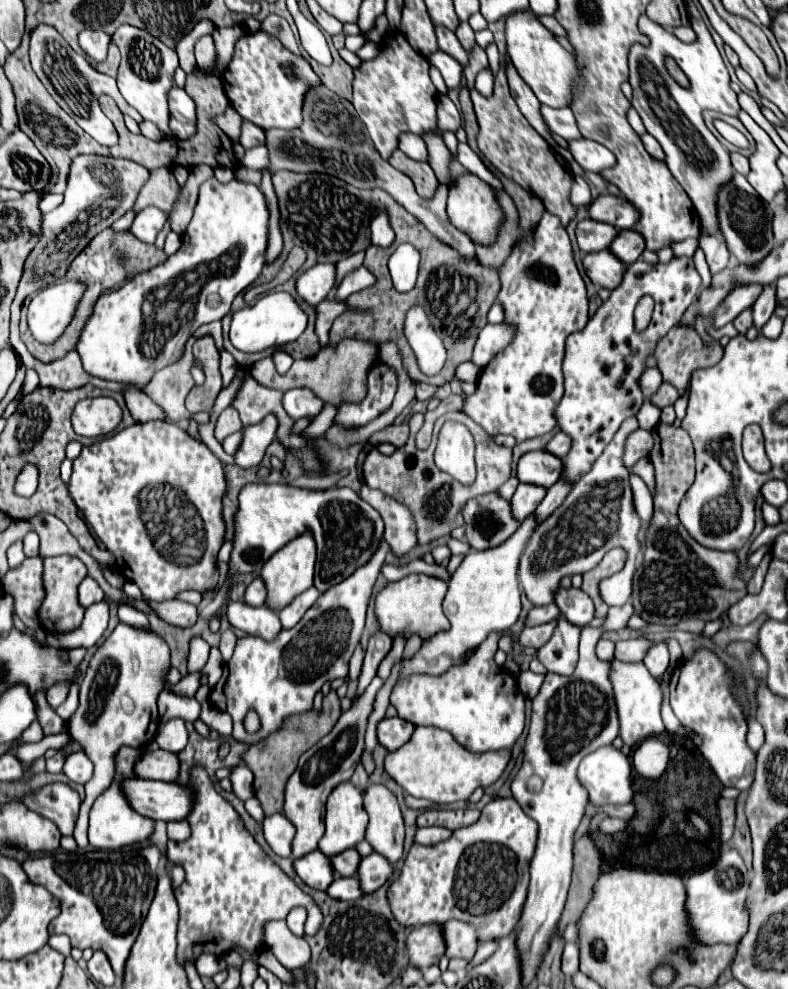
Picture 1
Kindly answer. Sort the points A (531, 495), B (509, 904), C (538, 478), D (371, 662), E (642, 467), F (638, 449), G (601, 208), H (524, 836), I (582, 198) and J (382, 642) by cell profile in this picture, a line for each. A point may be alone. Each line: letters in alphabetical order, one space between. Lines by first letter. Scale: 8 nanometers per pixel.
A
B H
C
D J
E
F
G
I

